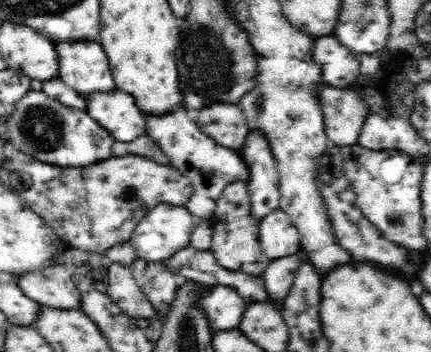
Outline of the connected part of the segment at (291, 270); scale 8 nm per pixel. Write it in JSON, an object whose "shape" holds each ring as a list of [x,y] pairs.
{"shape":[[[299,253],[269,261],[261,277],[265,283],[266,295],[274,302],[284,302],[287,299],[301,263]]]}

